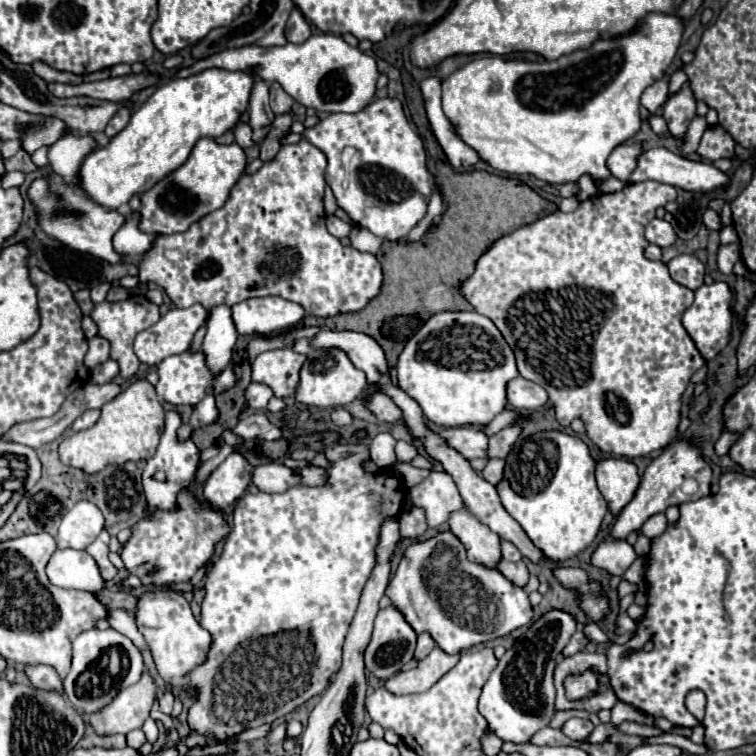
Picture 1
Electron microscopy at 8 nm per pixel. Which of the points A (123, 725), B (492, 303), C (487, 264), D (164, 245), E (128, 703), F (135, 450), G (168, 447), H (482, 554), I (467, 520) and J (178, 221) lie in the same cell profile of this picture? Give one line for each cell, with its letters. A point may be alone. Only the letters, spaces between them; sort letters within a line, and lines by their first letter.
A E
B C
D
F
G
H I
J

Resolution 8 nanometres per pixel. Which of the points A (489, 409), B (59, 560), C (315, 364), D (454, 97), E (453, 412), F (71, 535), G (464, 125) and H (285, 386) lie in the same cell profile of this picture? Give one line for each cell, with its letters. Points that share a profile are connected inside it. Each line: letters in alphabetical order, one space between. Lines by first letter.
A E
B
C
D G
F
H

